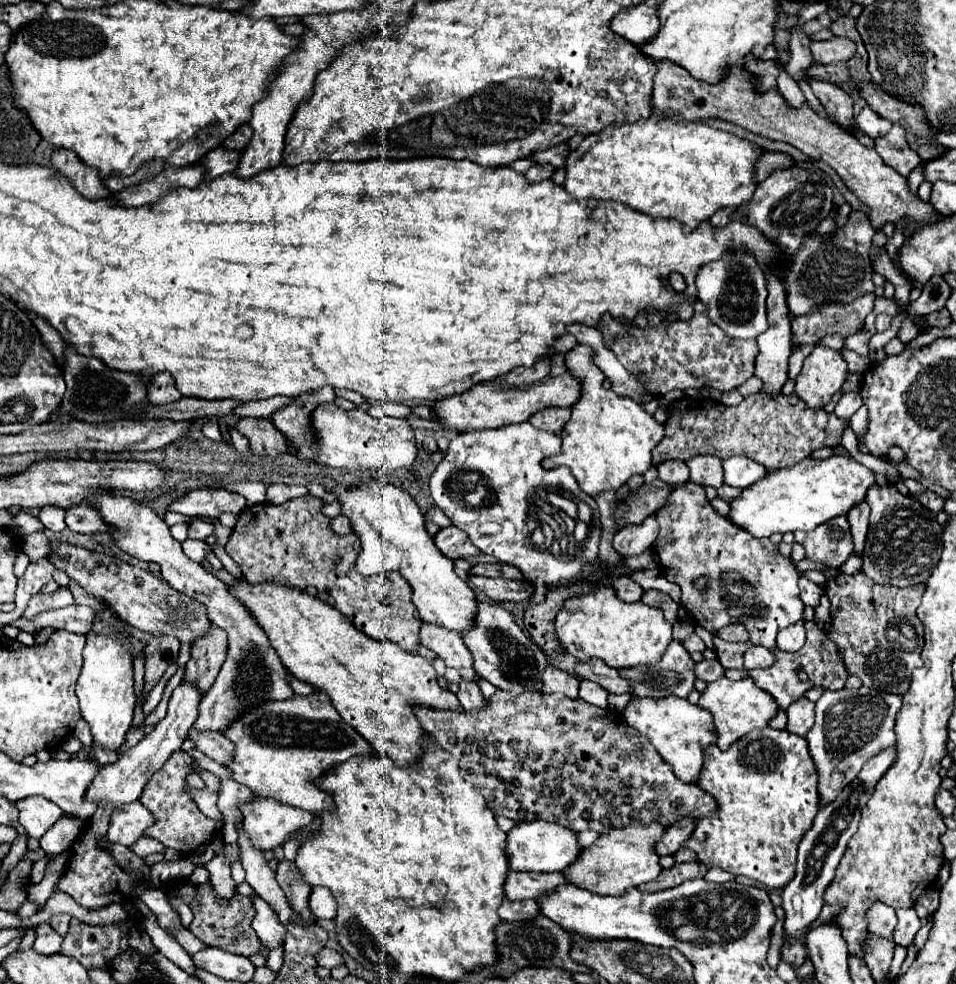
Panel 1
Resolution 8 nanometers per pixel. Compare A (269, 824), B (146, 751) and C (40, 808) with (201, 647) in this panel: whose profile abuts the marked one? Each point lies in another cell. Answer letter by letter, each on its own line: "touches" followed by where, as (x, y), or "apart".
A: apart
B: touches (194, 687)
C: apart

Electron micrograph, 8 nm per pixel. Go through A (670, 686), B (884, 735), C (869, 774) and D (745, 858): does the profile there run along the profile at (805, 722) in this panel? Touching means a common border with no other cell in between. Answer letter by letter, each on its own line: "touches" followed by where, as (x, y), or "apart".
A: apart
B: touches (814, 719)
C: apart
D: touches (795, 734)

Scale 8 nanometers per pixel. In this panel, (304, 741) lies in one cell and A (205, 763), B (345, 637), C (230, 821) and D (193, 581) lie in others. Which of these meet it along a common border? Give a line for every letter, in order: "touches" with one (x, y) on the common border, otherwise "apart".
A: touches (227, 770)
B: touches (344, 720)
C: touches (243, 784)
D: touches (256, 706)

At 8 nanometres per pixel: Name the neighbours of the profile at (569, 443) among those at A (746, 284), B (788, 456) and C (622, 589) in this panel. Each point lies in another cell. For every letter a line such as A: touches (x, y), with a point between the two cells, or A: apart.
A: apart
B: touches (657, 444)
C: apart

